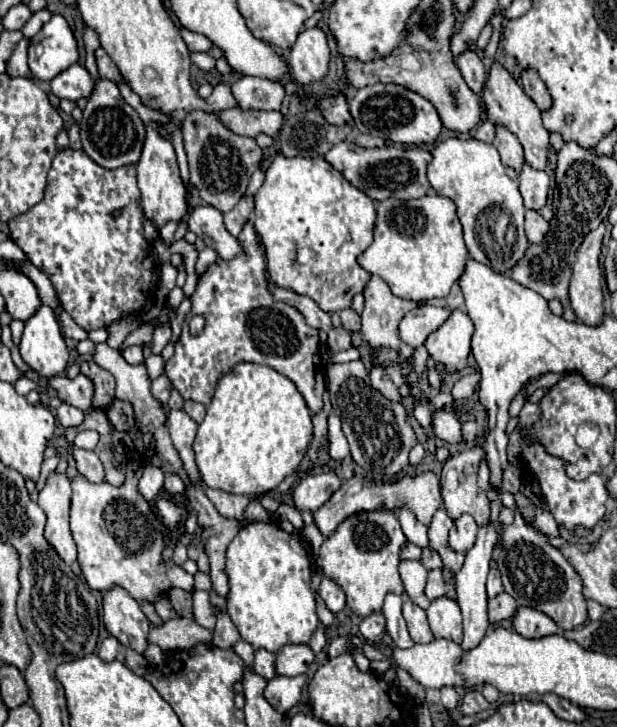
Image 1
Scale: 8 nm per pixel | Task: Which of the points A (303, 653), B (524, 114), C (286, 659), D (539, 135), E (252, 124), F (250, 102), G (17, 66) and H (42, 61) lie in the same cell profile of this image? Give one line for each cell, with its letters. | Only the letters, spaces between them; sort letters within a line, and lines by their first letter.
A C
B D
E
F
G
H

